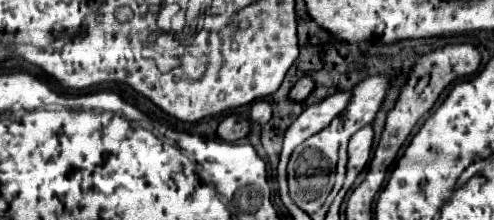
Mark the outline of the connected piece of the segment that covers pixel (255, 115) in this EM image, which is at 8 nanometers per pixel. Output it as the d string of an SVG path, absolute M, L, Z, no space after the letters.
M256 101L256 103L250 107L250 121L252 121L252 123L264 125L264 123L268 123L270 117L272 117L272 107L270 107L270 103L266 103L266 101Z

